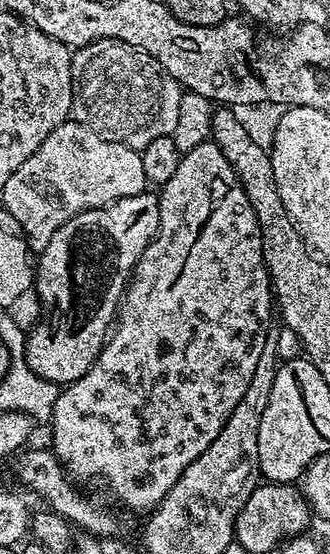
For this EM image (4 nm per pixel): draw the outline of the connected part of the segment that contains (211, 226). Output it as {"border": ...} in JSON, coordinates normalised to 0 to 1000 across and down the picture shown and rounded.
{"border":[[[645,253],[606,258],[606,265],[582,265],[582,273],[555,276],[545,301],[533,301],[533,316],[488,336],[479,348],[485,374],[485,403],[479,421],[455,433],[436,460],[412,475],[406,491],[370,532],[370,549],[352,567],[352,585],[303,641],[267,662],[242,684],[197,697],[179,708],[164,736],[164,751],[145,762],[152,789],[164,794],[158,814],[176,823],[176,834],[197,839],[203,854],[239,870],[273,868],[300,861],[333,874],[333,883],[394,919],[442,919],[464,922],[515,888],[524,874],[552,859],[561,847],[585,830],[630,812],[655,785],[667,783],[682,760],[694,756],[715,731],[739,715],[752,691],[764,686],[776,655],[785,653],[788,634],[797,632],[809,588],[794,588],[782,572],[806,572],[824,565],[824,520],[818,495],[806,491],[788,410],[776,403],[776,388],[764,381],[764,366],[752,366],[752,352],[739,352],[739,338],[715,316],[715,309],[679,287],[667,265]]]}

